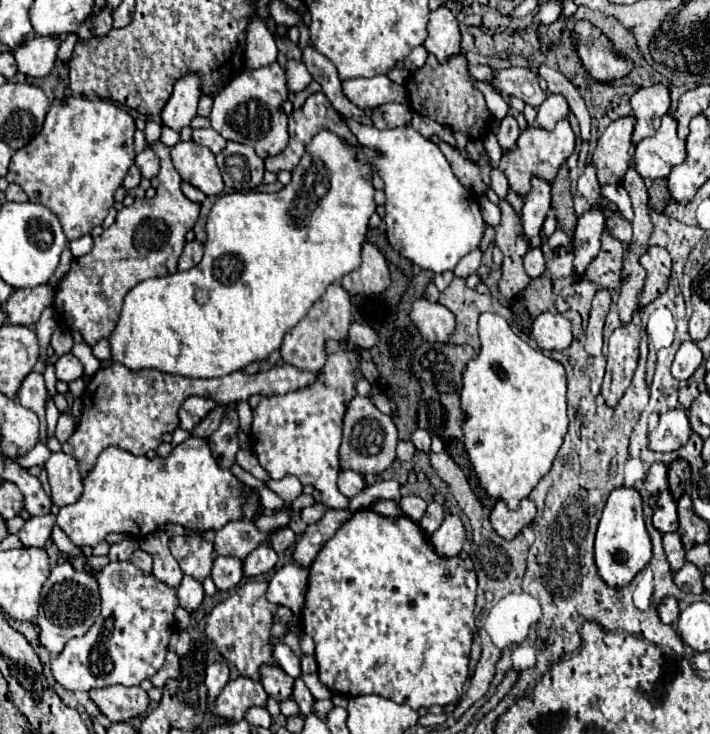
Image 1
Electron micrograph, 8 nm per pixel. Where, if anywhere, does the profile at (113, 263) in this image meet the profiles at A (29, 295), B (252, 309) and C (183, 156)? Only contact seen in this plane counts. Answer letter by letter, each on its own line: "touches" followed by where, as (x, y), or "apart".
A: touches (53, 296)
B: touches (129, 290)
C: touches (173, 163)

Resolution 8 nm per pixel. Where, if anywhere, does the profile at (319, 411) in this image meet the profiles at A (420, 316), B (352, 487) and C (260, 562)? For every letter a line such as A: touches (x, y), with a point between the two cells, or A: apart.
A: apart
B: touches (338, 488)
C: apart

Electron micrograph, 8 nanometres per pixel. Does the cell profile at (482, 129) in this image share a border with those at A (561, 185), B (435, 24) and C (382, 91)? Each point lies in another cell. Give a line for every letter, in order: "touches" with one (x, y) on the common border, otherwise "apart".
A: apart
B: touches (446, 60)
C: touches (406, 91)

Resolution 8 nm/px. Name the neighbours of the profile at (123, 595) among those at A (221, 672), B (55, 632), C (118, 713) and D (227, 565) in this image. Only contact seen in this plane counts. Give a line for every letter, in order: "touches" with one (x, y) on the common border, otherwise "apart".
A: apart
B: touches (97, 617)
C: touches (113, 684)
D: apart

